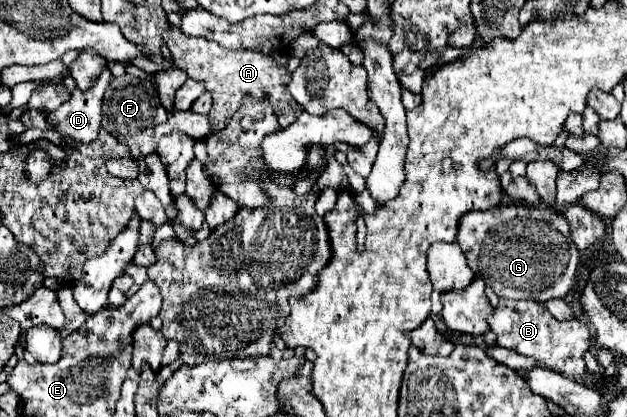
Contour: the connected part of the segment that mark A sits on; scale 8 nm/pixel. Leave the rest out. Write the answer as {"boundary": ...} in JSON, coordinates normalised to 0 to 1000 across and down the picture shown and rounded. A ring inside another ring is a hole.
{"boundary":[[[278,60],[268,70],[268,118],[271,118],[278,156],[284,165],[293,165],[300,175],[300,185],[319,189],[329,199],[329,218],[341,237],[341,257],[332,276],[335,281],[335,319],[357,309],[360,295],[370,285],[373,266],[386,252],[386,237],[396,228],[408,233],[411,242],[415,237],[431,242],[437,271],[443,276],[447,309],[456,309],[482,271],[478,252],[472,252],[472,242],[466,237],[466,228],[456,213],[463,180],[434,137],[421,137],[418,127],[402,127],[402,122],[364,122],[341,98],[293,84],[287,74],[287,65],[278,65]],[[341,122],[354,122],[354,141],[351,141],[351,127],[344,127],[348,137],[341,146]]]}

